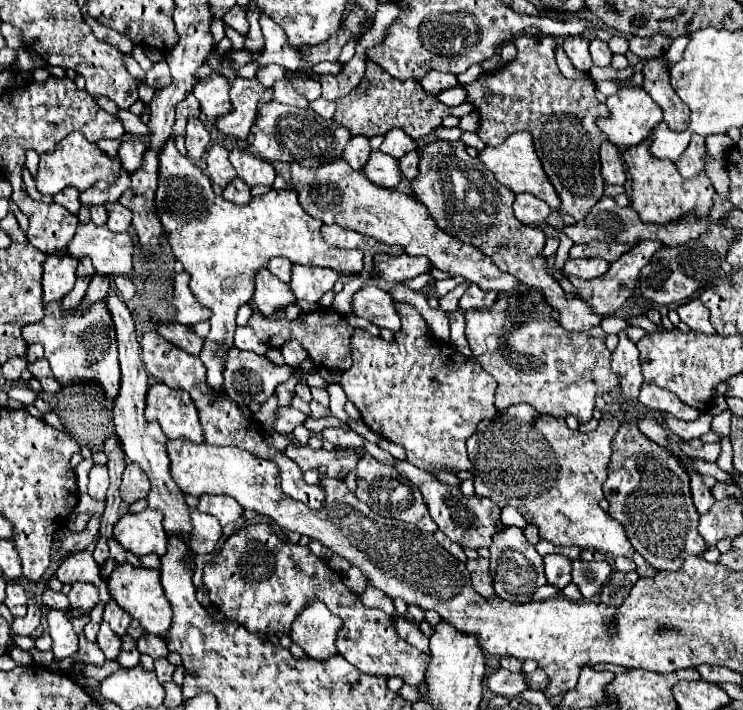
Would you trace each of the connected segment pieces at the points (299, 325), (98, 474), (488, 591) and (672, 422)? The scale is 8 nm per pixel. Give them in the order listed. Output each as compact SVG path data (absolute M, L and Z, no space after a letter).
M257 311L249 319L249 327L257 333L257 337L269 345L285 345L291 339L297 339L301 347L309 353L309 359L315 365L323 365L331 371L347 371L353 363L351 359L351 333L355 329L347 323L347 319L335 311L313 311L313 313L303 313L295 321L289 319L275 319L275 321L265 321Z
M95 465L91 471L89 471L89 495L95 499L95 501L105 501L105 491L109 487L109 475L107 475L107 467L101 467L101 465Z
M477 557L477 559L467 559L467 571L471 573L471 583L477 593L483 597L493 597L493 581L489 575L489 559Z
M661 411L661 419L663 419L663 423L667 423L667 427L677 437L681 437L683 441L691 441L691 439L695 439L695 437L711 431L711 419L713 419L713 415L711 413L701 413L701 417L695 419L695 421L681 421L681 419L673 417L667 411Z

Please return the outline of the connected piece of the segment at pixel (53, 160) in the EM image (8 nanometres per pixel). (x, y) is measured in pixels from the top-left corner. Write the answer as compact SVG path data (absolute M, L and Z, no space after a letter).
M71 133L63 141L57 143L57 149L53 153L41 155L35 183L43 195L55 195L63 187L69 187L69 185L77 187L79 191L85 191L99 179L107 181L107 183L115 183L119 179L119 175L121 175L119 157L109 157L97 145L87 141L81 133Z

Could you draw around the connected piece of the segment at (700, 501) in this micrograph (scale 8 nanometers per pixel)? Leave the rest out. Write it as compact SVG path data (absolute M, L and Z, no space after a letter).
M691 471L691 473L689 473L689 477L691 477L691 493L693 493L693 503L695 503L697 511L703 515L703 513L707 513L707 511L709 511L709 507L715 503L715 499L713 499L713 495L711 495L709 487L701 481L701 475L699 475L699 473Z

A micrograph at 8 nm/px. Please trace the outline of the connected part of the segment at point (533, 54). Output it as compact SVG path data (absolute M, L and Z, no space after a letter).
M519 35L513 39L517 47L517 57L493 73L479 75L477 81L463 85L467 91L467 103L473 105L473 113L477 113L477 135L485 145L499 145L507 139L507 135L515 131L529 131L533 135L535 151L543 163L543 169L557 189L561 197L561 213L569 213L575 221L583 221L589 209L601 199L603 195L603 177L599 173L599 145L607 141L607 137L597 129L597 119L609 117L607 105L597 99L597 89L591 79L567 79L561 75L555 63L555 39L553 37L539 37L539 35Z

